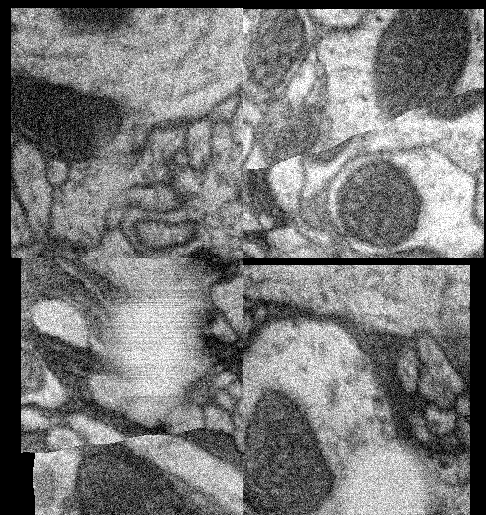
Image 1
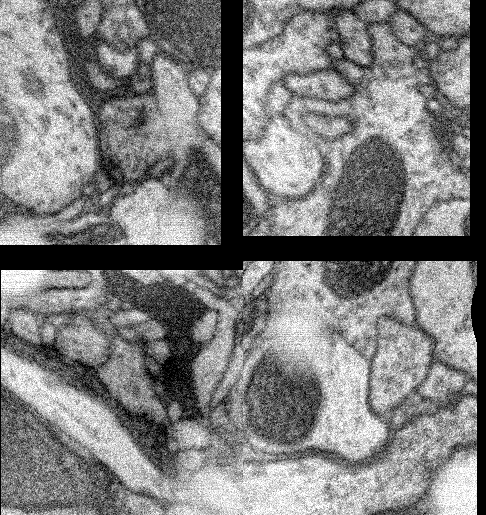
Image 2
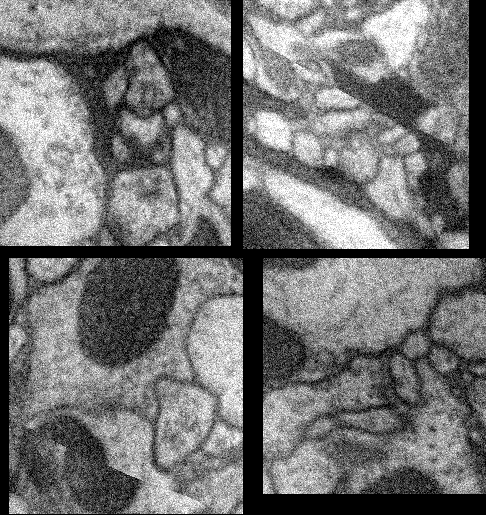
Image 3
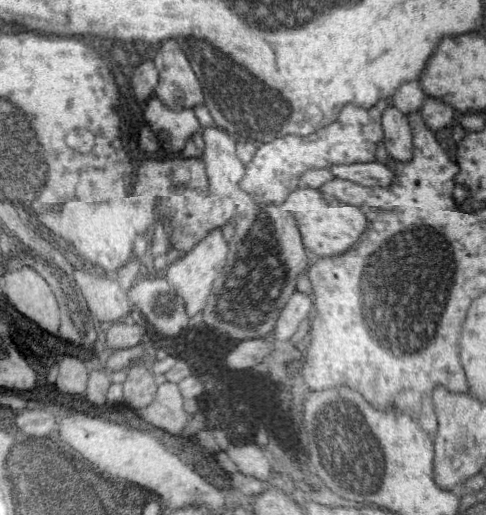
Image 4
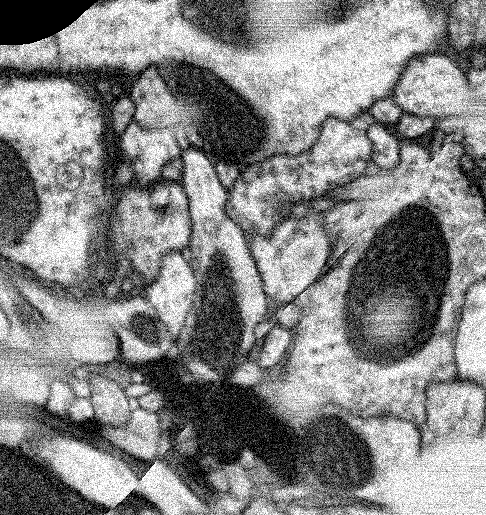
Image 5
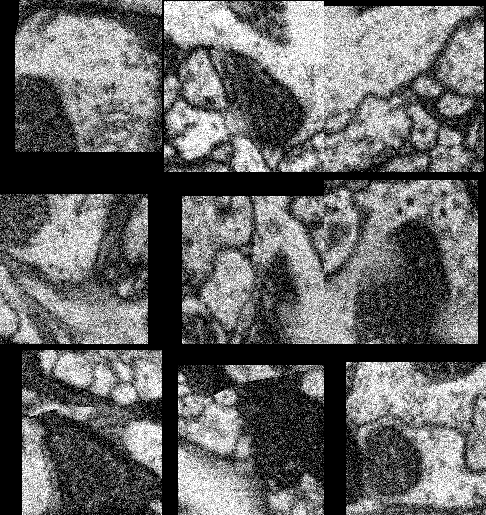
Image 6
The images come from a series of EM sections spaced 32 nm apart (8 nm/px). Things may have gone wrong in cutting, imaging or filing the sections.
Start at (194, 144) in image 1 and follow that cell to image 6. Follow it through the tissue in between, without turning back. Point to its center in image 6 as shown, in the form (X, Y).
(424, 137)

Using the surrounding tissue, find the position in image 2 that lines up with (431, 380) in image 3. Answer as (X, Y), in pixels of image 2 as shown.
(389, 48)

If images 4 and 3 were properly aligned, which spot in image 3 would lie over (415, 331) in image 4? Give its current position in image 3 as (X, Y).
(139, 337)

